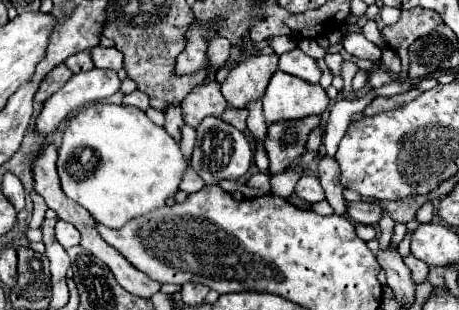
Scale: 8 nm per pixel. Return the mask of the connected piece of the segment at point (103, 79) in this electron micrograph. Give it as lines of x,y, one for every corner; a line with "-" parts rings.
89,70
71,76
71,80
59,88
43,106
37,118
37,132
51,134
71,112
85,108
97,100
113,96
121,86
115,70

